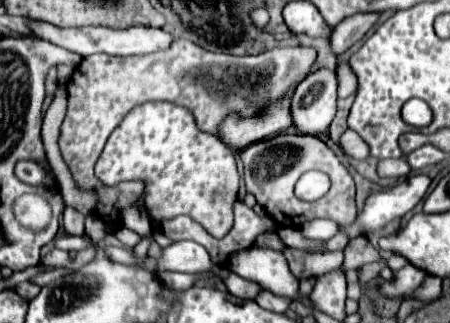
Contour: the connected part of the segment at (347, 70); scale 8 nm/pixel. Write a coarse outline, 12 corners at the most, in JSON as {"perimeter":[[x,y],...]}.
{"perimeter":[[340,64],[337,95],[347,98],[356,92],[356,76],[348,64]]}

